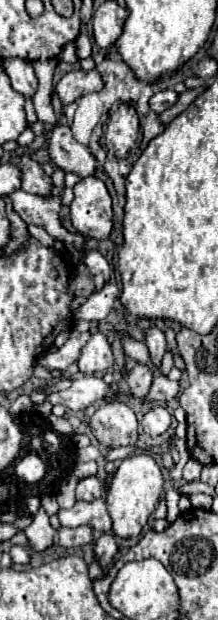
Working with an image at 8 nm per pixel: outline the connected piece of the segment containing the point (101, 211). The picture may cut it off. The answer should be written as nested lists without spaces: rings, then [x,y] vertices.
[[[80,179],[74,187],[70,219],[78,233],[108,239],[112,231],[112,201],[102,179]]]

